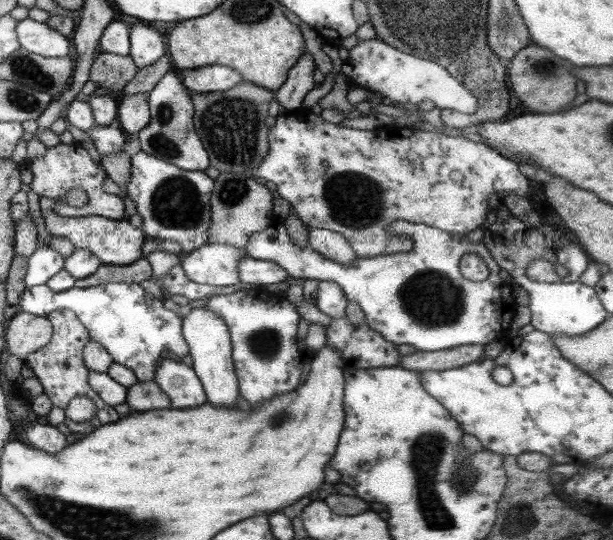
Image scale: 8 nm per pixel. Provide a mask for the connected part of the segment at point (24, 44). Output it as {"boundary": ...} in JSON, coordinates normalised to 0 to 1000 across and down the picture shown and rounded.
{"boundary":[[[47,31],[39,33],[26,44],[26,65],[33,89],[51,96],[51,100],[62,100],[73,107],[109,106],[111,67],[80,54],[73,43],[54,39]]]}

